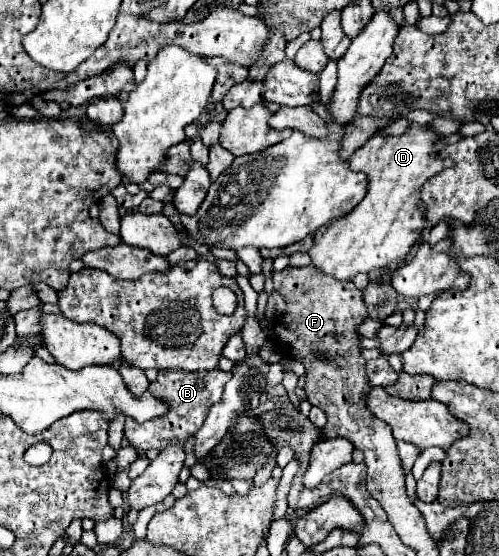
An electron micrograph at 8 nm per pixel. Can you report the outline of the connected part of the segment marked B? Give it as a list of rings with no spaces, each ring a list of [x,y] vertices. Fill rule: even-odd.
[[[220,368],[198,370],[198,372],[162,372],[154,382],[150,382],[148,392],[152,396],[156,396],[158,400],[166,402],[168,412],[164,416],[158,416],[150,422],[142,422],[142,424],[136,424],[136,420],[128,418],[124,436],[128,438],[130,446],[134,446],[140,452],[150,450],[150,448],[162,450],[168,440],[176,438],[176,440],[184,442],[188,436],[196,434],[200,430],[200,426],[204,424],[210,406],[222,398],[226,380],[230,380],[230,374],[222,372]]]

